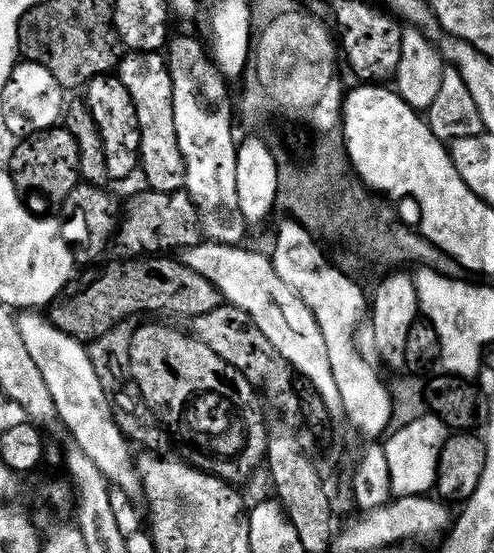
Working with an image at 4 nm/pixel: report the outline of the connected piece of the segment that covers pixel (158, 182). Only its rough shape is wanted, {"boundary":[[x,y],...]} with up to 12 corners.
{"boundary":[[127,51],[117,76],[133,99],[146,184],[174,193],[184,168],[162,52]]}

